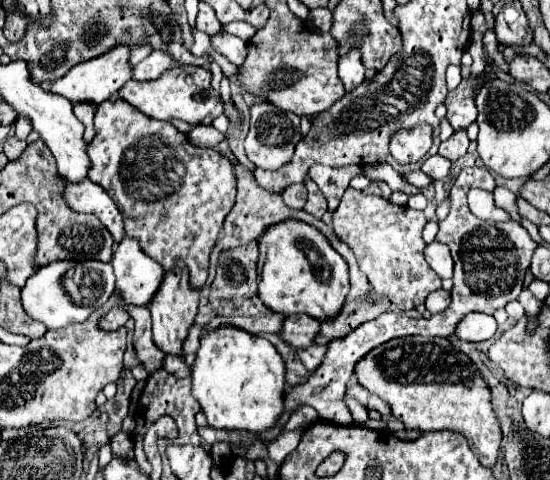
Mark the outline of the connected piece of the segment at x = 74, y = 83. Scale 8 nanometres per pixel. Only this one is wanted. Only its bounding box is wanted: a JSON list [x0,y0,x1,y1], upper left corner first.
[50,45,134,103]

